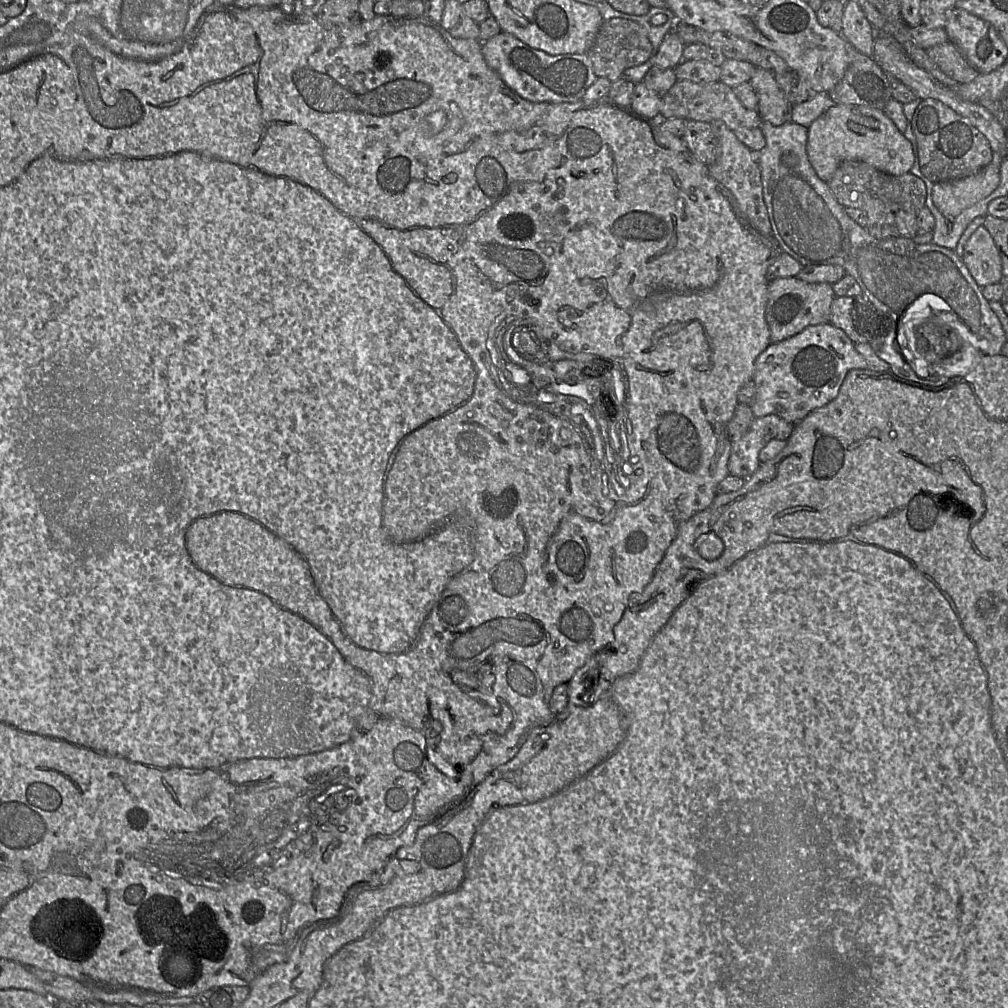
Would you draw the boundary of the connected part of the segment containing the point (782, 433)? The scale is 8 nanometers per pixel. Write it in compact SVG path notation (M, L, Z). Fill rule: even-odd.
M774 414L755 417L749 429L739 439L730 440L729 474L748 478L760 466L759 453L762 448L773 439L788 440L794 426L795 424Z

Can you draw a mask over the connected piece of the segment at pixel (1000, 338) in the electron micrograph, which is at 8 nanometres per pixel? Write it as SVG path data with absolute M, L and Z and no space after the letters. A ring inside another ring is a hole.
M791 120L780 126L762 121L759 127L766 139L766 145L755 154L761 170L763 198L772 227L772 237L782 252L788 253L803 266L836 264L842 266L846 274L855 278L862 290L860 295L867 300L863 305L875 303L873 312L876 312L877 304L883 310L878 314L888 319L889 328L891 325L889 332L887 326L879 333L869 334L864 324L860 324L856 332L869 337L869 344L874 352L890 365L889 370L892 373L928 386L942 386L957 379L939 376L935 371L935 365L939 367L942 363L942 352L945 362L967 345L983 355L1002 354L1002 347L1007 341L1002 325L990 308L989 301L983 296L982 287L975 282L966 265L953 250L934 243L916 244L913 239L904 237L874 238L865 227L848 216L845 207L835 199L828 184L821 180L813 169L806 152L808 128ZM785 152L795 153L799 159L798 164L793 167L786 166L781 161Z

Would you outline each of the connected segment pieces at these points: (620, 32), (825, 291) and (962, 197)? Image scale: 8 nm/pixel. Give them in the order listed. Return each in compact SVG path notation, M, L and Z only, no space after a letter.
M624 18L603 21L595 42L587 53L597 77L604 77L611 82L621 78L625 69L639 66L652 57L652 44L647 31L640 24Z
M798 277L776 278L768 285L765 318L771 343L788 339L806 327L830 322L831 304L835 298L829 283L807 283Z
M993 153L992 162L980 171L958 180L935 183L932 188L934 205L947 219L953 219L983 200L999 186L1002 160Z

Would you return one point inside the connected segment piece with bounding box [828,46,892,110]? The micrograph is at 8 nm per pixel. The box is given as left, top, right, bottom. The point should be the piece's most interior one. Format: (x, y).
(865, 83)

